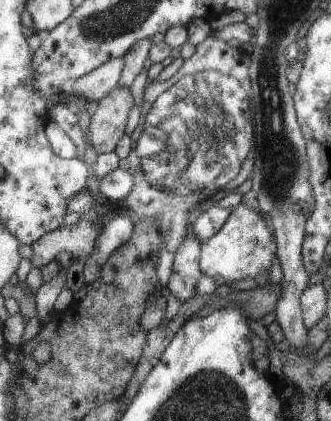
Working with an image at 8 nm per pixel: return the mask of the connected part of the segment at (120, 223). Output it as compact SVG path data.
M119 212L102 228L93 252L85 260L84 276L87 284L95 282L101 276L101 268L109 260L109 256L132 237L135 226L133 223L129 214Z

